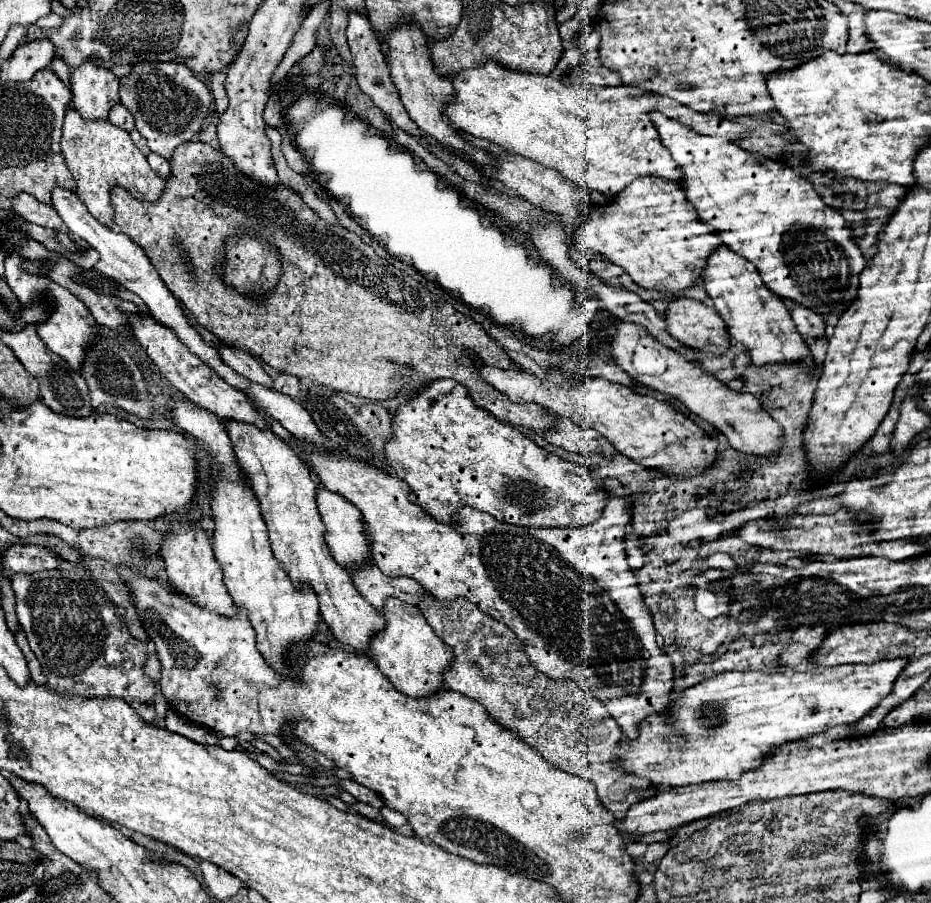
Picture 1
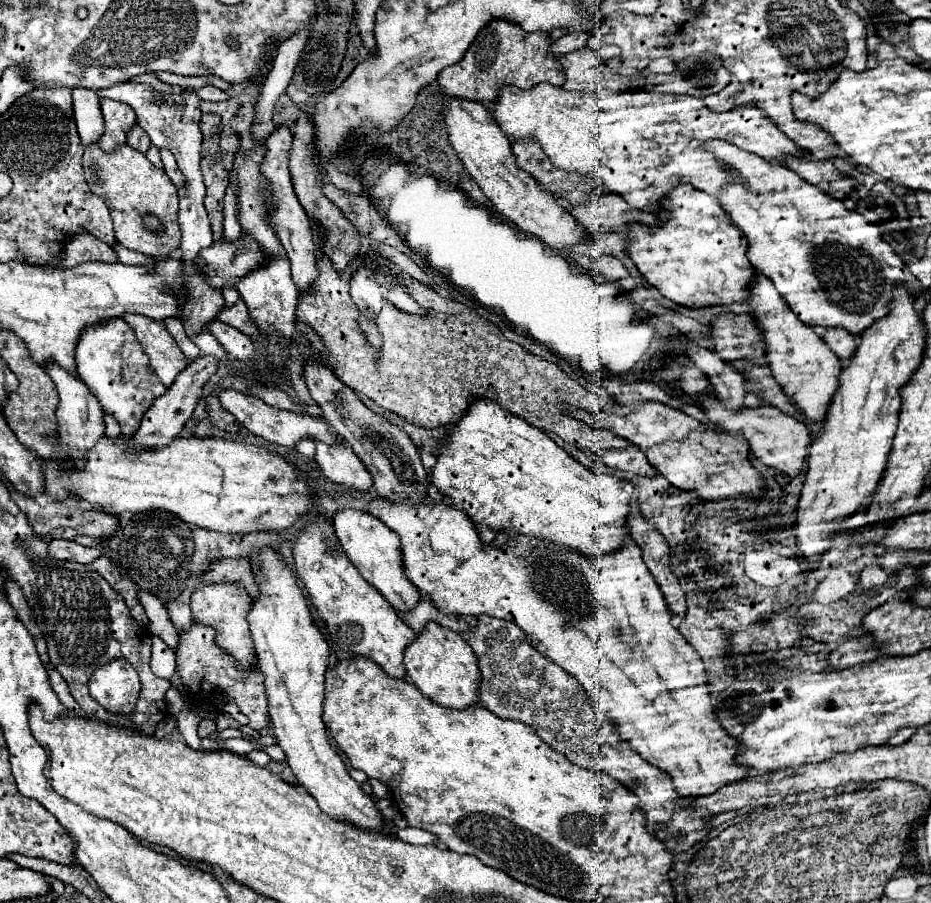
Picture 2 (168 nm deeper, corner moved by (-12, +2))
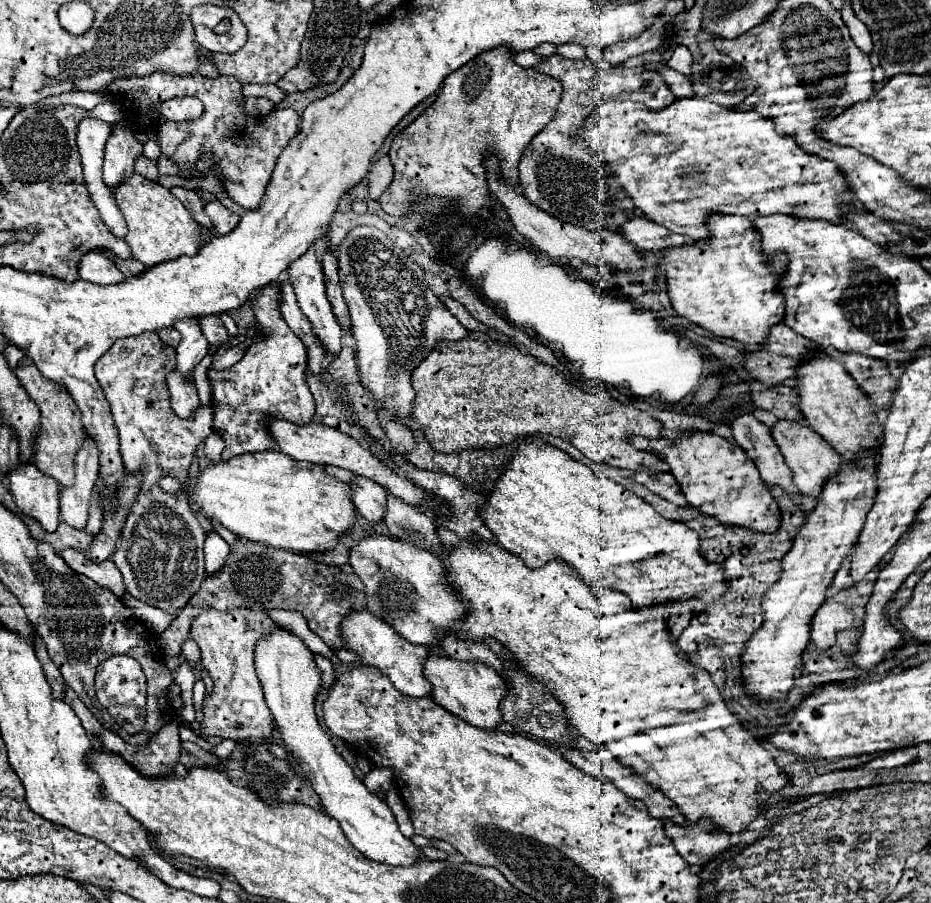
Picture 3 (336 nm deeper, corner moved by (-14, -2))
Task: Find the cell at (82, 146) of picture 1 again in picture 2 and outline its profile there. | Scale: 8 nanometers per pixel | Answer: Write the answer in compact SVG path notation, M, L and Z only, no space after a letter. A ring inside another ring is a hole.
M95 144L85 148L83 170L91 192L101 196L111 212L115 238L119 244L123 244L129 250L141 252L145 256L151 256L155 260L167 258L179 248L181 230L177 222L177 212L179 212L177 190L173 188L169 176L163 170L155 168L145 156L141 156L141 152L129 146L121 146L119 150L107 154L107 152L99 152L99 144ZM143 216L157 216L163 228L157 232L145 228Z

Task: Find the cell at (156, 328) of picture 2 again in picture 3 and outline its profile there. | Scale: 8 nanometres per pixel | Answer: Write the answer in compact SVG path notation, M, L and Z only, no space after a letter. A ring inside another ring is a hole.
M177 368L167 372L167 388L171 394L171 408L181 418L189 418L189 414L201 404L195 382L189 376L183 376Z

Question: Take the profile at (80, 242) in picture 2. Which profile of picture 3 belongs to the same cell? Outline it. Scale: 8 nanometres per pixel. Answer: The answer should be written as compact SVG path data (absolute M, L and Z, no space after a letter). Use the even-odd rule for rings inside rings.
M113 258L113 264L123 272L123 276L137 276L137 274L141 274L143 270L145 270L145 266L141 264L141 262L137 262L137 260L133 260L133 258L129 258L129 260L119 260L119 258Z

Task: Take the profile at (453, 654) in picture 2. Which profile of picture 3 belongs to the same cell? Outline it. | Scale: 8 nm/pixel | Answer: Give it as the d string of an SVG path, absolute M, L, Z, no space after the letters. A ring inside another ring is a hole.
M429 654L423 662L423 676L433 686L431 698L439 706L443 706L447 712L479 728L495 728L501 722L499 702L503 700L503 694L507 692L507 688L501 676L495 670L491 670L491 666L477 662L477 660L461 662L461 660L453 660L447 656Z

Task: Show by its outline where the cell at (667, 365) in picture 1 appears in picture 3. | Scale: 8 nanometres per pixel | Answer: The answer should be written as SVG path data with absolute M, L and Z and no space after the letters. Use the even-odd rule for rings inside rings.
M777 420L777 424L771 428L771 436L781 450L785 464L791 468L793 484L799 488L799 492L819 498L825 480L839 470L841 456L831 448L831 444L827 440L823 440L823 436L819 436L817 432L813 432L809 426L805 426L801 422Z

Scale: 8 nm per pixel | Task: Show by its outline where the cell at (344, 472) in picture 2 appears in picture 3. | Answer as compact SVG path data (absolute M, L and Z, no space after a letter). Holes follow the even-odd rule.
M355 476L351 482L347 482L351 488L351 498L355 508L369 520L369 522L379 522L385 516L385 498L387 490L373 480Z

